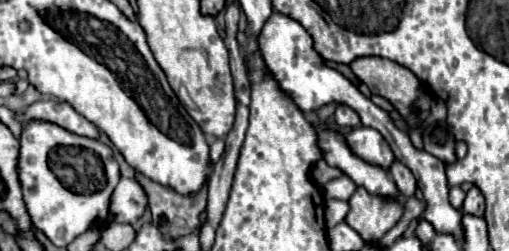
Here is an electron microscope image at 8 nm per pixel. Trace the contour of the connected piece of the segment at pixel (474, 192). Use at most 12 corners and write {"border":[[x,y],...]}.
{"border":[[478,188],[466,194],[462,212],[484,216],[484,196]]}

